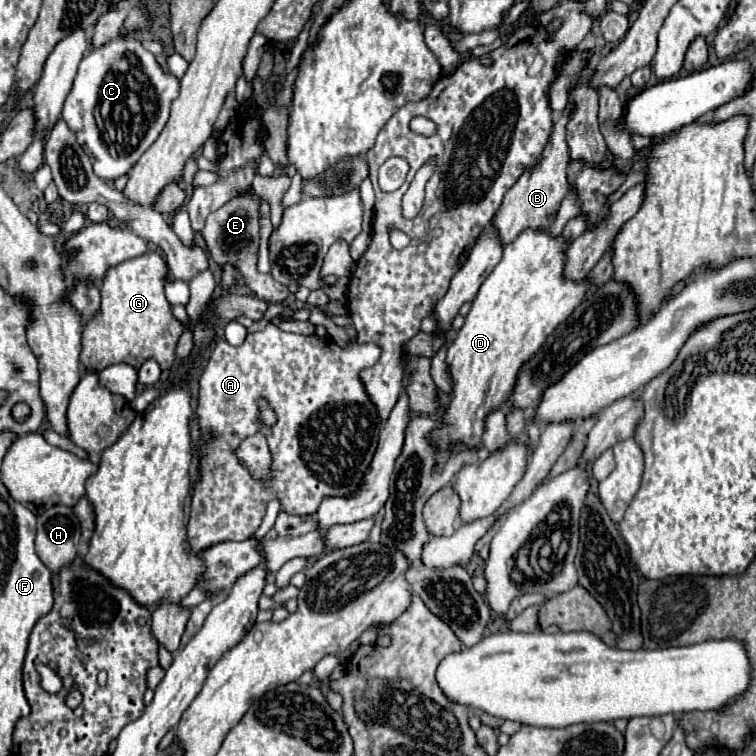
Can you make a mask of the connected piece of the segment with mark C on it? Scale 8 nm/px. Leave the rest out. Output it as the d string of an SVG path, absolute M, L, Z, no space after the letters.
M120 37L84 55L74 87L64 101L62 119L90 157L94 173L104 181L114 181L126 175L158 139L178 91L180 81L164 71L140 41Z

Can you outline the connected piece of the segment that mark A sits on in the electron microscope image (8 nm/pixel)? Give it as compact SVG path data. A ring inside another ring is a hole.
M268 325L264 331L258 331L258 333L248 333L246 341L240 345L240 347L232 347L228 341L218 341L210 359L208 359L208 365L204 367L202 375L200 375L200 397L198 397L198 407L196 407L196 415L198 415L198 423L200 423L200 429L202 431L212 431L214 433L214 441L204 445L202 447L202 461L200 461L200 475L202 475L202 481L196 483L196 487L192 489L192 501L190 501L190 519L188 519L188 543L192 547L192 553L200 553L204 551L206 547L214 545L214 543L220 543L220 541L240 541L240 539L248 539L254 535L254 531L260 527L262 523L262 517L266 513L266 503L270 499L280 499L282 503L282 509L286 513L292 513L292 515L312 515L320 501L326 497L326 495L348 495L352 493L358 483L362 481L362 475L364 471L368 469L368 463L376 451L376 439L378 439L378 433L380 433L380 427L382 427L382 421L378 419L376 415L376 407L372 407L366 391L364 391L364 385L358 377L358 373L364 369L364 367L370 367L372 363L376 363L376 359L380 357L380 347L378 345L358 345L358 343L352 343L348 349L324 349L324 359L322 363L316 361L316 367L314 367L314 337L306 337L306 335L300 335L295 333L289 333L280 331L276 325ZM258 399L264 399L268 403L268 407L276 413L276 423L274 425L262 425L260 423L260 409L258 409ZM260 431L266 441L268 441L268 447L270 447L270 453L272 453L272 469L274 469L274 479L268 481L268 483L260 483L256 479L252 479L252 475L248 475L248 471L244 469L244 465L236 459L236 455L232 453L238 443L246 437L246 435L252 435Z

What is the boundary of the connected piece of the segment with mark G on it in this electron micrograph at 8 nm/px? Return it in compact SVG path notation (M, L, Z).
M156 251L128 259L106 273L100 287L100 313L90 319L82 333L80 363L88 371L102 371L114 363L128 363L138 369L148 359L158 361L162 369L172 367L174 347L182 333L182 323L172 315L172 307L166 301L166 281L168 265Z

